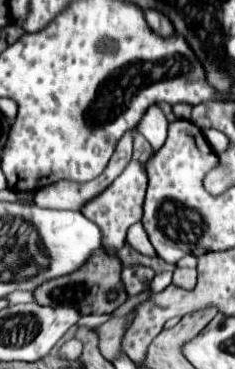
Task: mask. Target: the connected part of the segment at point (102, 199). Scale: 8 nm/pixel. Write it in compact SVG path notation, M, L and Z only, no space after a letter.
M131 162L125 168L125 172L119 178L115 178L109 188L105 188L105 192L97 194L93 200L81 206L81 212L101 228L101 240L103 240L101 248L105 252L113 252L113 254L119 252L121 246L125 244L127 228L141 220L145 190L147 190L147 174L143 172L143 164Z

